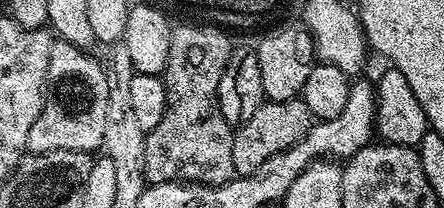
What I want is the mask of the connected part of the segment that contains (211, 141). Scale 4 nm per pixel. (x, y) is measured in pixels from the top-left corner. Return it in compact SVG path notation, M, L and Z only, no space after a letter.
M223 28L216 32L210 29L179 29L172 41L171 62L163 69L163 85L167 87L167 109L165 118L157 122L152 132L147 133L145 142L145 174L148 184L161 184L170 180L181 180L192 184L227 184L235 179L233 166L233 125L225 122L219 105L219 87L221 74L231 57L227 45L232 37Z

